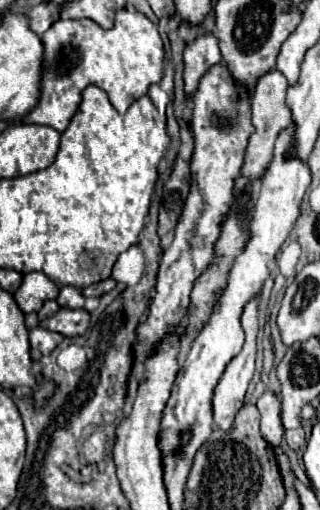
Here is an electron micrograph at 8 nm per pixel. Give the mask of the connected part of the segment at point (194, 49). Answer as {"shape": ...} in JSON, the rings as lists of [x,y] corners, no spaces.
{"shape":[[[204,35],[192,41],[184,49],[184,91],[192,95],[198,89],[202,75],[216,63],[222,61],[218,39],[214,35]]]}

